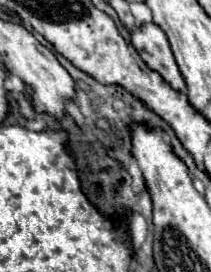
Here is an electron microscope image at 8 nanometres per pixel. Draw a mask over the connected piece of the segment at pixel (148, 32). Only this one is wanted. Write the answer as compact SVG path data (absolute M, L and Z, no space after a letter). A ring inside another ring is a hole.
M154 22L142 24L138 30L132 32L132 46L150 70L158 72L174 90L186 92L186 82L178 70L168 38Z

